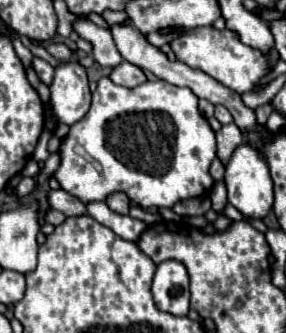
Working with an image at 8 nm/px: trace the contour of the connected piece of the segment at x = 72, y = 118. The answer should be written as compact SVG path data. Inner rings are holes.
M74 61L60 65L56 69L52 87L50 87L50 105L56 123L72 125L78 123L90 107L90 89L86 69Z

